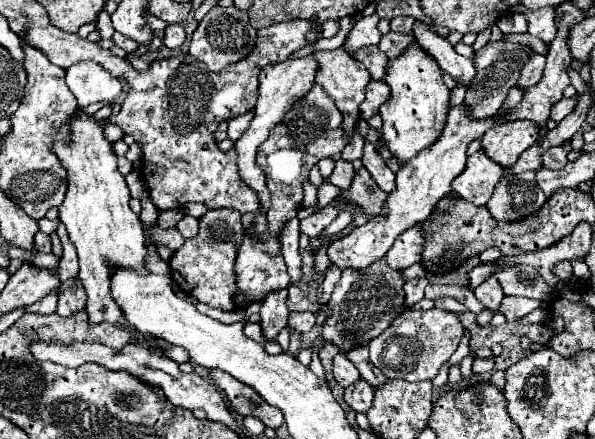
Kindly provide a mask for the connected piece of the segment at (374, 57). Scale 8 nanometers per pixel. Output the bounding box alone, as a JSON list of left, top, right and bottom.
[352,45,388,79]

